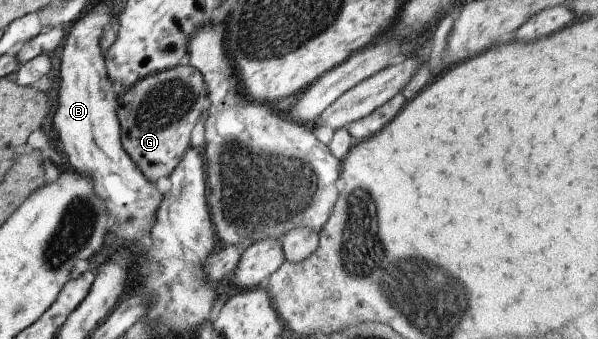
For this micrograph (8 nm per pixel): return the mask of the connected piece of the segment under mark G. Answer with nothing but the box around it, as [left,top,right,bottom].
[117,65,209,181]

